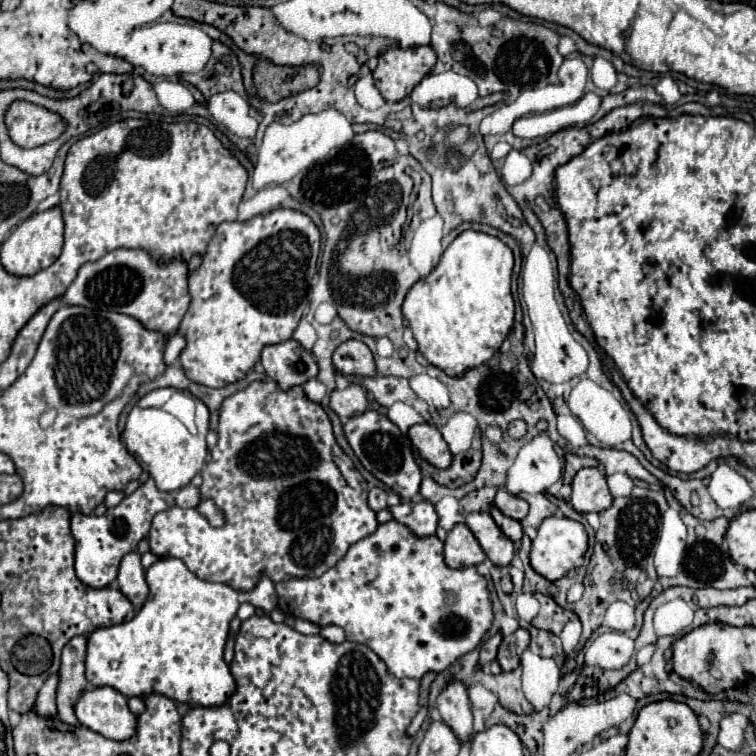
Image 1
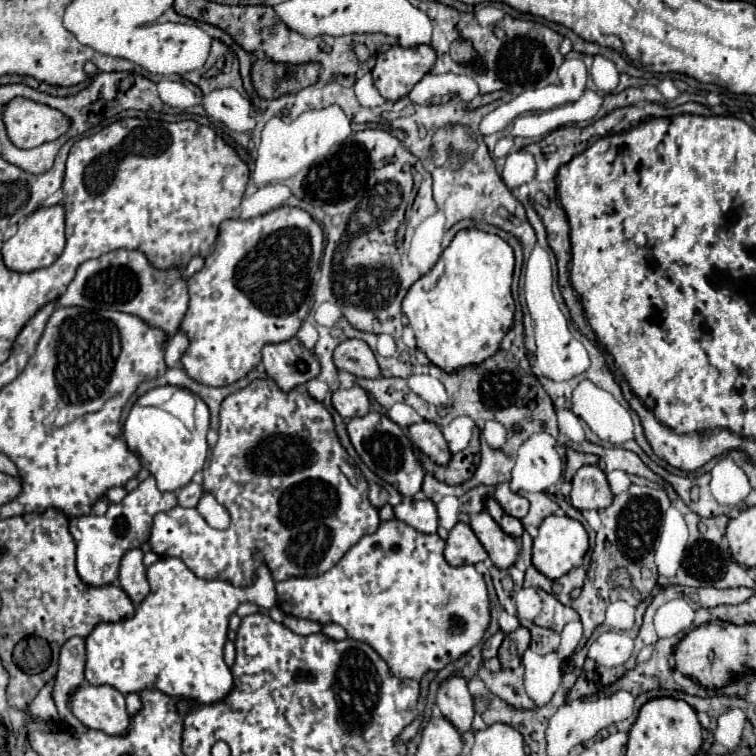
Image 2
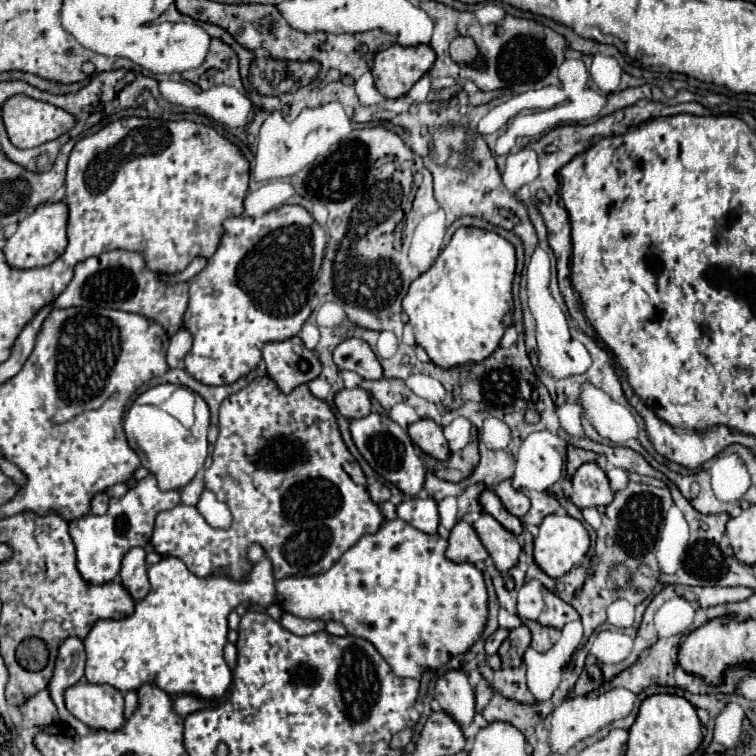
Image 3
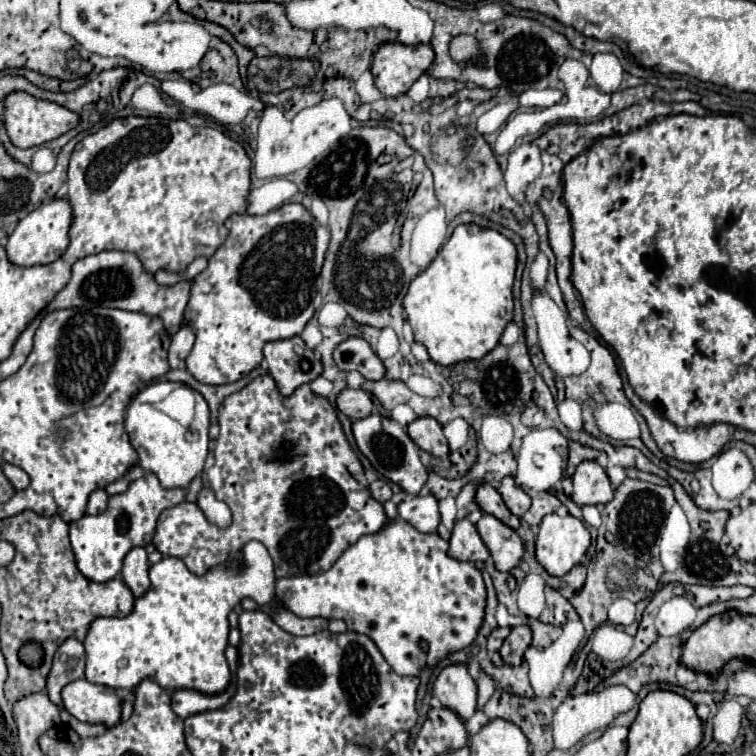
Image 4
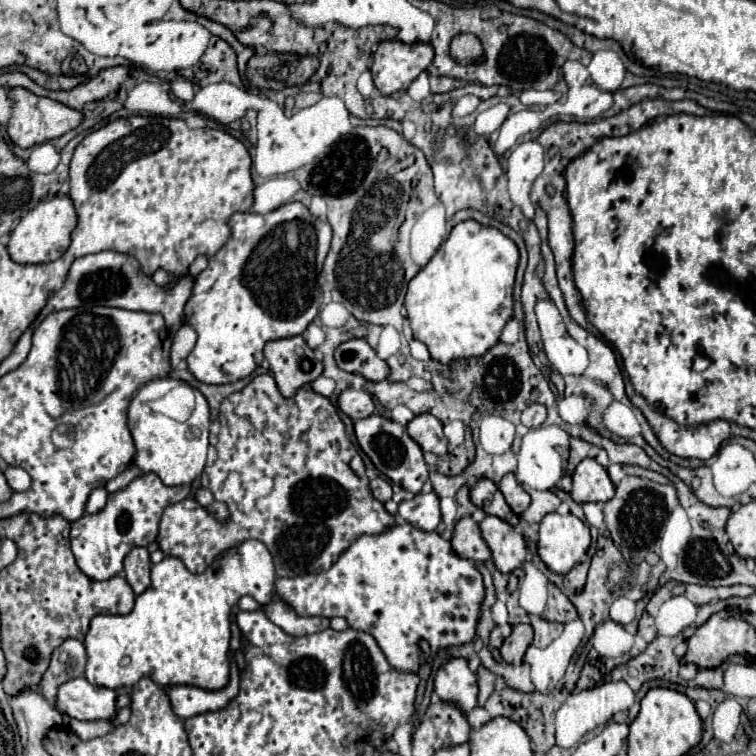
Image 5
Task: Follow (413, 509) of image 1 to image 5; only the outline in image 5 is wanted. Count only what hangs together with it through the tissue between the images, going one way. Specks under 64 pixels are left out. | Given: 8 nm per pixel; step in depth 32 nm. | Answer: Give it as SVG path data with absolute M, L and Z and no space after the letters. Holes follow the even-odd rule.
M434 492L428 494L418 494L412 496L410 500L400 502L398 514L410 522L414 528L420 528L424 532L434 532L436 526L440 524L440 506L438 506L438 496Z

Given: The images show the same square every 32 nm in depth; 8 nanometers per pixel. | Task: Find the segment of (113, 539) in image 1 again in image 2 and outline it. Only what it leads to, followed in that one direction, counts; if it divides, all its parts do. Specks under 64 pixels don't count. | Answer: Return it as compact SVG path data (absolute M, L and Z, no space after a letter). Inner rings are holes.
M146 478L138 484L138 488L118 504L110 504L104 516L88 514L88 516L74 516L70 520L70 532L76 542L76 570L84 584L88 586L106 586L116 582L118 568L122 556L132 550L140 548L142 542L150 538L152 518L162 510L170 510L176 506L176 496L172 492L160 492L156 488L156 480Z

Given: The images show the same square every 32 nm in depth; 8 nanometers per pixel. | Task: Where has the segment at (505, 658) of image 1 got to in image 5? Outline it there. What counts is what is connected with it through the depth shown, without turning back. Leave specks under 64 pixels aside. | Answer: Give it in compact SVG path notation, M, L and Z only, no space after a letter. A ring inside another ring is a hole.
M516 624L512 634L504 640L500 654L508 664L520 664L524 658L526 648L532 644L532 626L530 624Z

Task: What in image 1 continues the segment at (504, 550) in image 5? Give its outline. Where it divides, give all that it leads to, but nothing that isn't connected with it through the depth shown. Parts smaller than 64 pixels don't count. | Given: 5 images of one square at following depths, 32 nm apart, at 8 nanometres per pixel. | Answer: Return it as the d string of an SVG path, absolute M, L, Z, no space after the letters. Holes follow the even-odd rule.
M472 512L466 516L464 524L470 528L478 544L482 546L486 558L496 566L508 566L516 554L516 546L508 540L488 512Z

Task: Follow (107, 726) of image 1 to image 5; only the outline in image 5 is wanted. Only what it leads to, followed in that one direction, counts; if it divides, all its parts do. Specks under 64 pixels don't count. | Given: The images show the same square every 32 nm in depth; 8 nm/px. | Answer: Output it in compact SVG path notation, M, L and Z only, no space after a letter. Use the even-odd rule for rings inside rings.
M80 676L60 686L56 708L76 720L114 720L118 712L116 700L116 690L94 686Z

